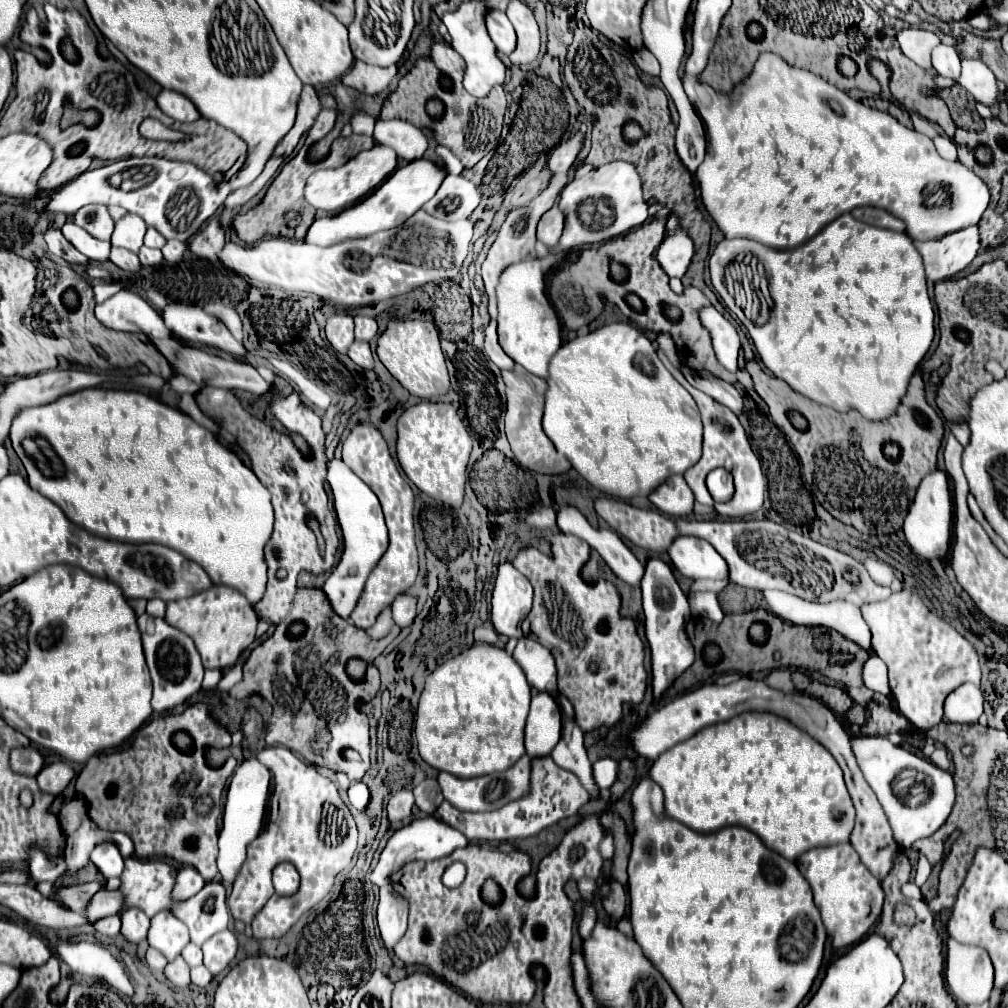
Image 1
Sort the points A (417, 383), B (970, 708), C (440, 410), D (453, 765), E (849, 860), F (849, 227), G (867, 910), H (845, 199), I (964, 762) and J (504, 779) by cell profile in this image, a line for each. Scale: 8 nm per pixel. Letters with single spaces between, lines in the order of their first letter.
A
B
C
D
E G
F
H
I
J

